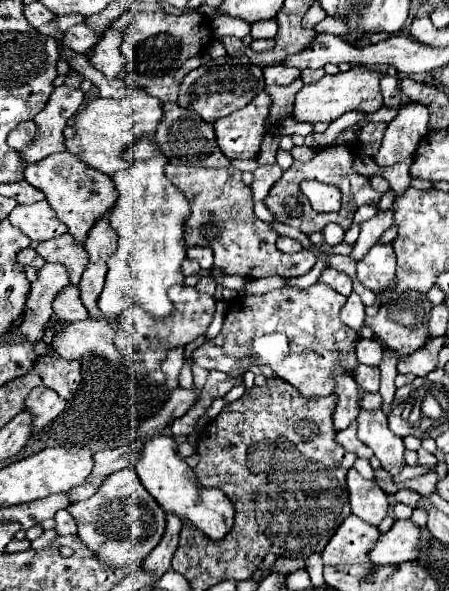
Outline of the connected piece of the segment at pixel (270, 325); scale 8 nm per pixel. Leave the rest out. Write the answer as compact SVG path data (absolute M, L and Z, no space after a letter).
M314 284L306 290L282 288L262 296L244 294L230 304L222 332L194 350L194 364L220 372L248 370L254 364L270 366L304 396L330 396L334 394L334 360L342 356L350 376L360 364L356 358L358 332L340 324L344 302L346 298L326 284Z

